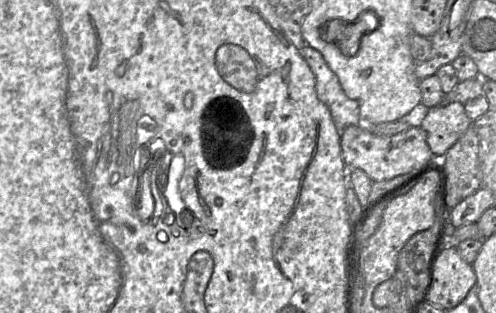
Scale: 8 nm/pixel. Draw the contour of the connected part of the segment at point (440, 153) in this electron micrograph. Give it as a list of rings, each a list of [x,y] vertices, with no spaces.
[[[445,102],[427,109],[424,113],[417,113],[418,125],[426,132],[426,140],[434,158],[443,158],[454,143],[472,126],[472,121],[467,116],[464,105],[459,102]]]

